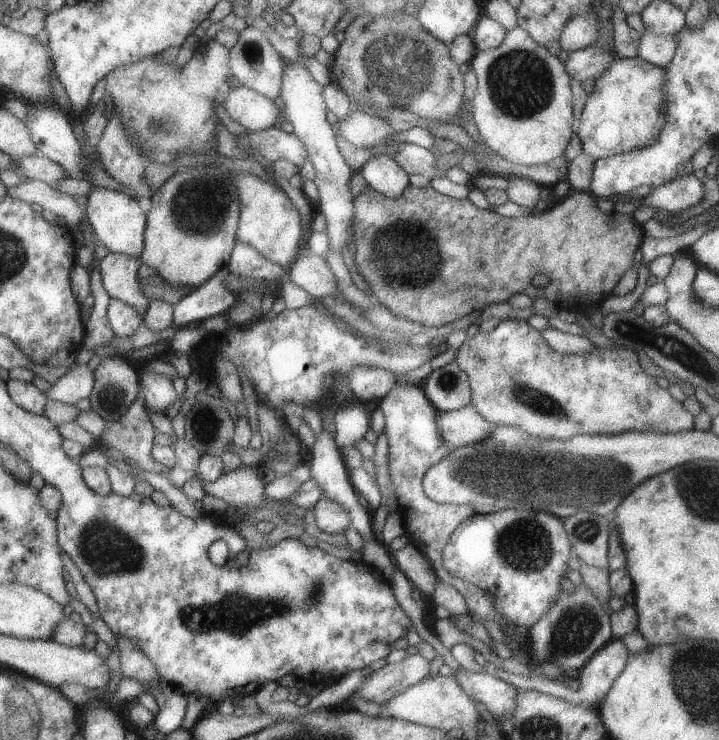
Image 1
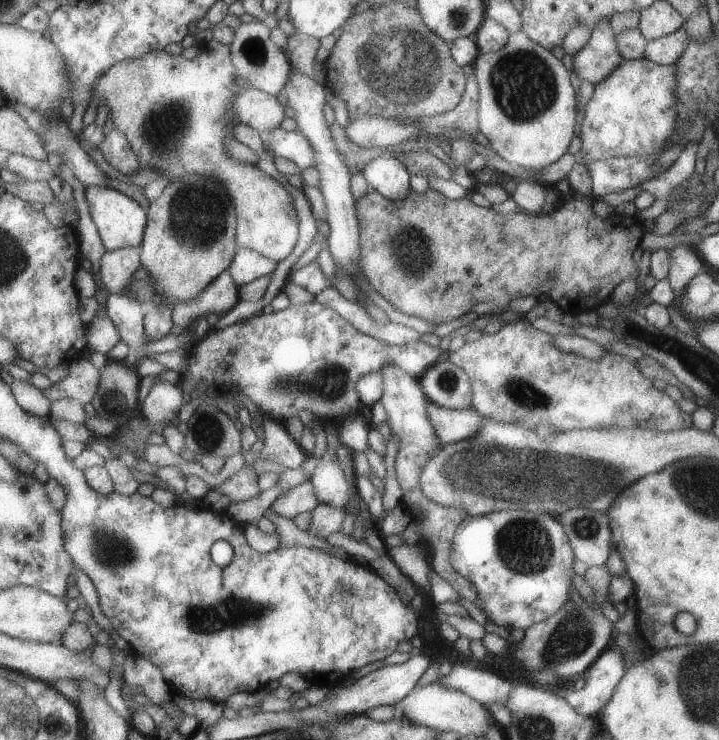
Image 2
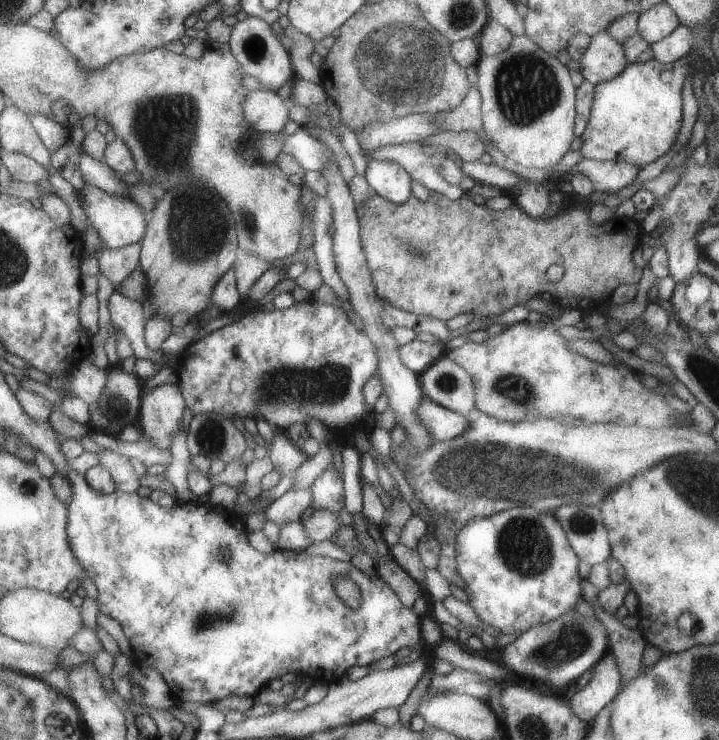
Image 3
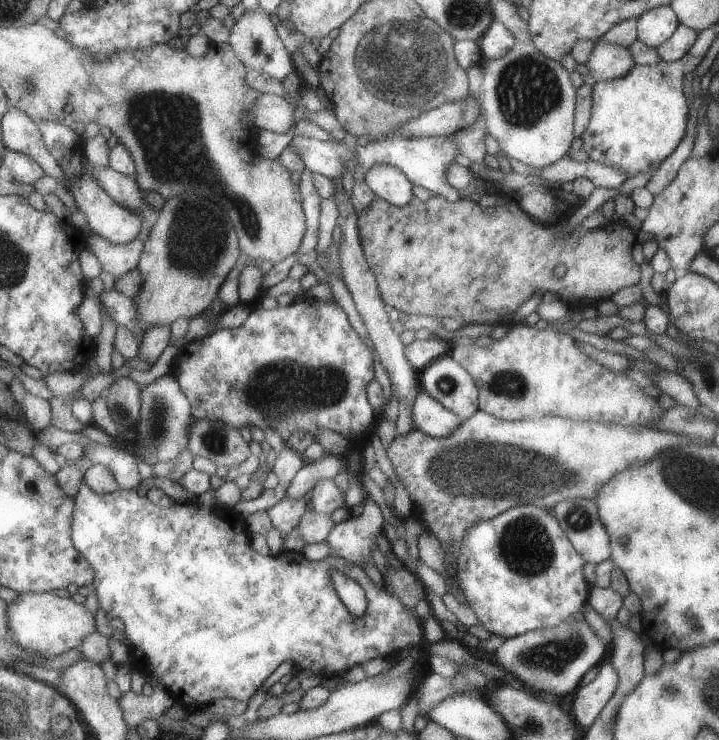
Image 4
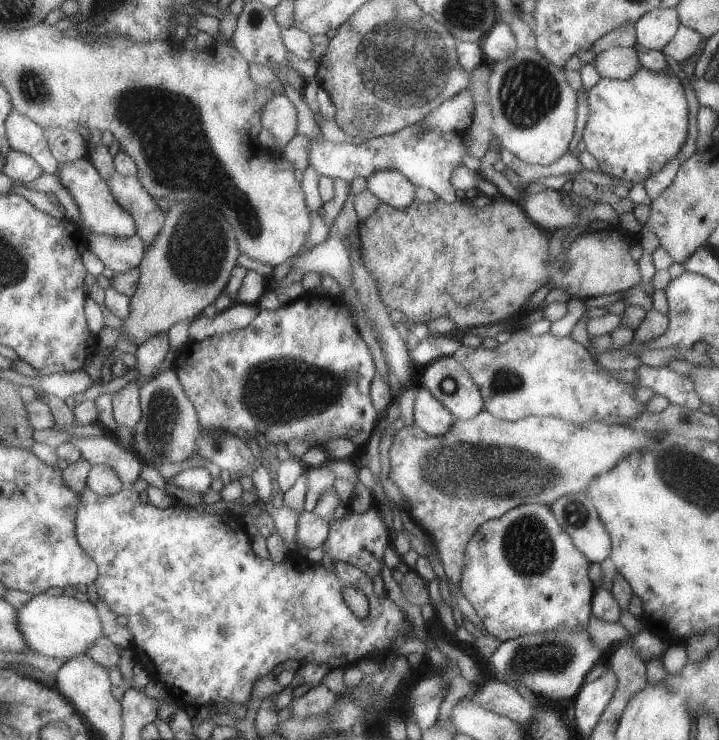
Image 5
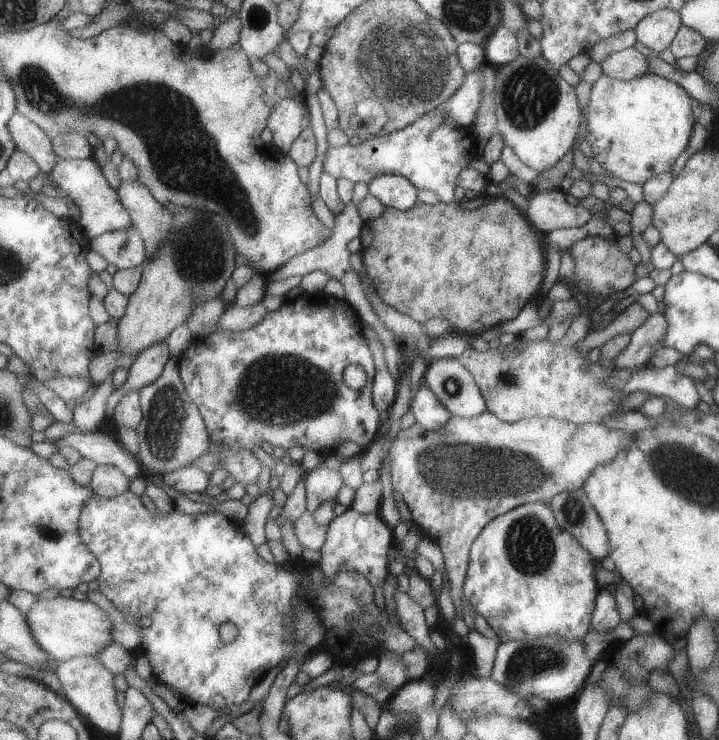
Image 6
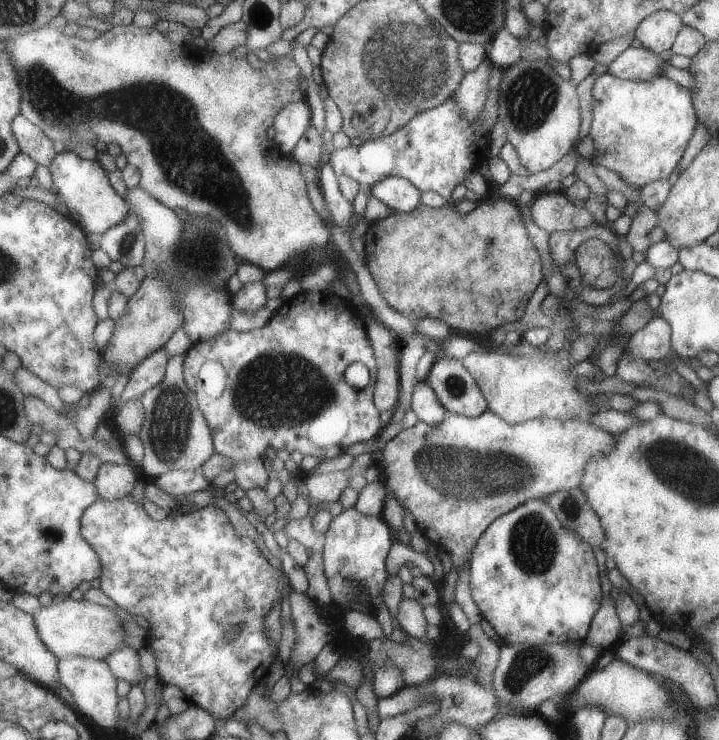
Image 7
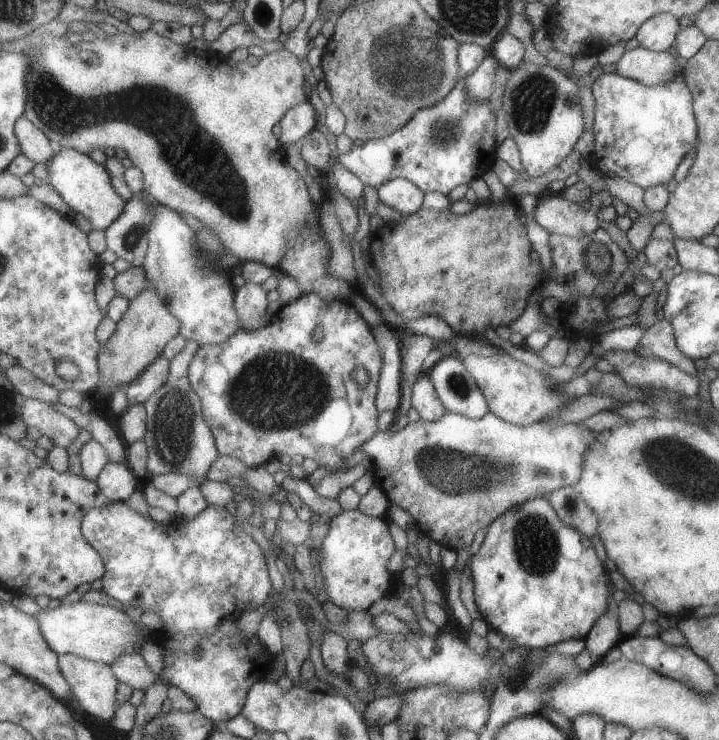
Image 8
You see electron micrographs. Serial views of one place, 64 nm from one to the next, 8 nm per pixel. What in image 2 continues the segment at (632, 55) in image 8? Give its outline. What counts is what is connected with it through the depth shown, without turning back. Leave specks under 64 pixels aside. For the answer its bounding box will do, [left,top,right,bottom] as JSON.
[573,20,624,84]

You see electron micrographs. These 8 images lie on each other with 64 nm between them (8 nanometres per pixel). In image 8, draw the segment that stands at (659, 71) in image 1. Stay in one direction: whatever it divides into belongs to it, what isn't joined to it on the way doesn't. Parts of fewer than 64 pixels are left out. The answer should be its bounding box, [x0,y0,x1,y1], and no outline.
[589,73,698,189]

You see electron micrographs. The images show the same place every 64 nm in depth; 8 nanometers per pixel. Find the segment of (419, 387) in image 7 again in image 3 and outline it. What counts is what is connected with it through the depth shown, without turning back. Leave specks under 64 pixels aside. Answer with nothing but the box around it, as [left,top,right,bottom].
[418,397,472,441]

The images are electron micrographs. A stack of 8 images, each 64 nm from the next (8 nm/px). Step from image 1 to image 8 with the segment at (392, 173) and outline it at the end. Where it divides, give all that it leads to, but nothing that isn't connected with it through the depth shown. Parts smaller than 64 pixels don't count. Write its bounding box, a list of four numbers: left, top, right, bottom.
[377,177,425,215]

